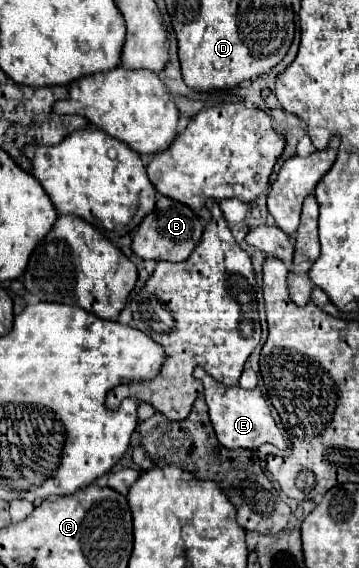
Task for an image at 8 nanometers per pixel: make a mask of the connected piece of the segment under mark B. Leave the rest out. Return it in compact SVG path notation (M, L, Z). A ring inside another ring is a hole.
M161 196L155 204L155 210L145 216L139 224L137 232L133 234L131 250L143 260L169 260L169 262L183 262L191 256L203 236L203 222L201 218L185 204Z

